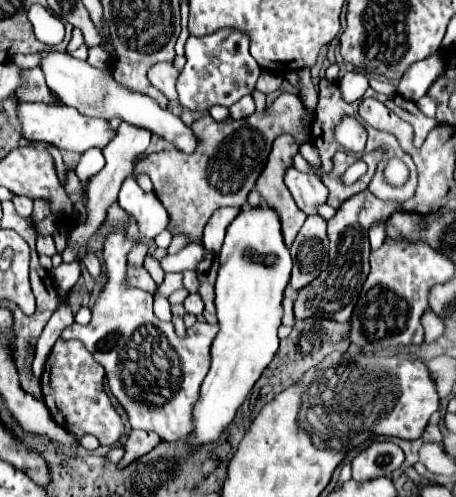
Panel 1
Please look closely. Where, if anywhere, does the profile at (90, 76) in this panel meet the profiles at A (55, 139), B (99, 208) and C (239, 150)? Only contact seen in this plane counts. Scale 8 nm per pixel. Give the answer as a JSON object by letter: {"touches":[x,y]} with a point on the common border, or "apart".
{"A":{"touches":[83,114]},"B":{"touches":[137,127]},"C":{"touches":[193,135]}}

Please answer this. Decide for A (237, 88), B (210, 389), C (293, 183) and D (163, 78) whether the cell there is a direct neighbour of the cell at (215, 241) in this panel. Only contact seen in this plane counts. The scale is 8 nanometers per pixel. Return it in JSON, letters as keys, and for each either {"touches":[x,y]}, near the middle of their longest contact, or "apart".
{"A":"apart","B":{"touches":[226,229]},"C":"apart","D":"apart"}

